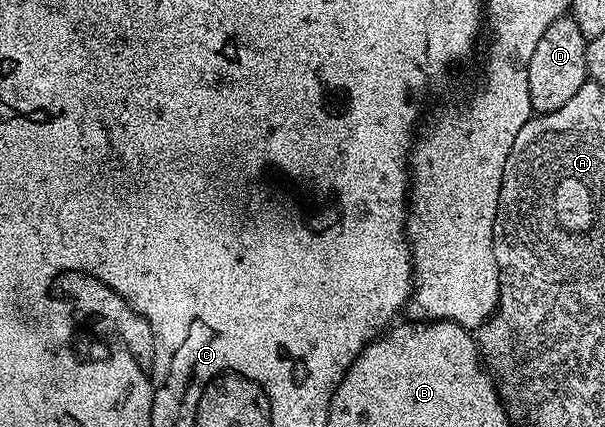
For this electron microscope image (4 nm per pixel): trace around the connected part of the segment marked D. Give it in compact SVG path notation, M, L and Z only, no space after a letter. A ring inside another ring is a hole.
M563 16L552 20L552 24L548 24L544 36L540 36L536 44L536 52L532 52L532 64L528 64L528 96L532 100L532 111L535 115L556 112L556 108L564 108L564 104L568 104L568 100L572 100L572 96L576 96L576 92L580 92L580 88L588 81L587 43L584 32L580 32L573 16Z

